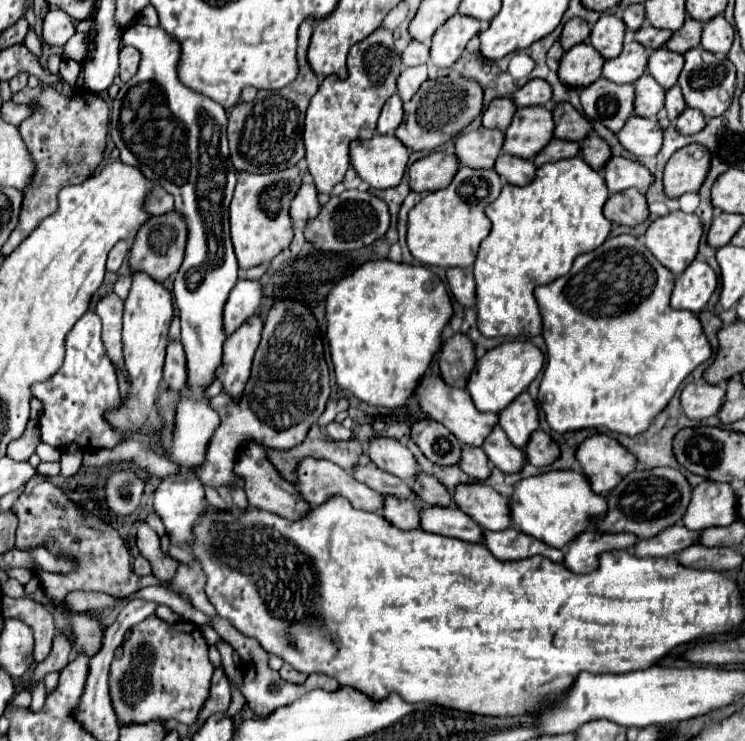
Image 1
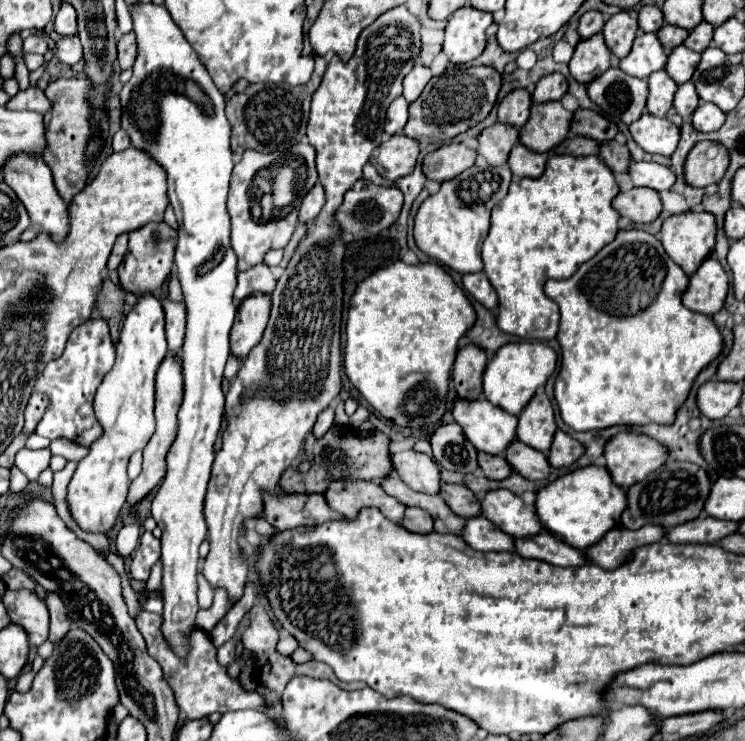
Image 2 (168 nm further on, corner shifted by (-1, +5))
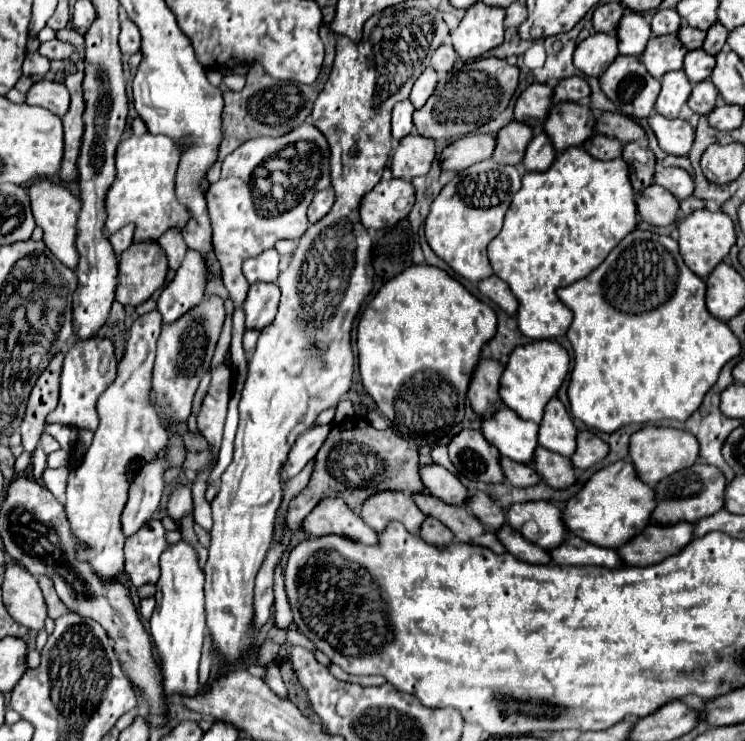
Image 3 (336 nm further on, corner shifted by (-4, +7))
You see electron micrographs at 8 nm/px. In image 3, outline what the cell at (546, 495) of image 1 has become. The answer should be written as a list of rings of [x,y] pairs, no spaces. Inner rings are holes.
[[[619,460],[597,470],[583,488],[565,502],[561,520],[569,534],[577,534],[595,546],[617,548],[625,538],[629,538],[629,534],[637,534],[641,526],[649,524],[649,510],[653,510],[653,488],[637,478],[629,460]]]

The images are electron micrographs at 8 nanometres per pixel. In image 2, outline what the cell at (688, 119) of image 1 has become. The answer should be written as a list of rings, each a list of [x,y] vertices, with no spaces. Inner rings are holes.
[[[702,102],[692,114],[692,124],[700,132],[716,132],[726,122],[726,114],[710,102]]]

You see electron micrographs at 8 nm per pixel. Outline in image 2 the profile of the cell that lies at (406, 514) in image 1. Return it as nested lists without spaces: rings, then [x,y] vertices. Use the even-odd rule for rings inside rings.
[[[406,508],[402,526],[416,534],[430,534],[434,530],[434,520],[420,508]]]

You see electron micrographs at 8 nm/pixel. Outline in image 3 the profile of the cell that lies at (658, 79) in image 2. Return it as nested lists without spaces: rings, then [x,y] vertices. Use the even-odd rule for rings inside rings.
[[[669,72],[661,78],[661,92],[655,102],[655,110],[665,118],[679,118],[681,106],[691,94],[691,84],[685,78],[685,72]]]

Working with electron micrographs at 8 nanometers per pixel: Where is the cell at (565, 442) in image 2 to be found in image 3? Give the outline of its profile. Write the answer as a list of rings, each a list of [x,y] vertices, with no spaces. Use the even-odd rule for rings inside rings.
[[[579,432],[577,434],[577,450],[573,452],[573,456],[569,460],[575,468],[585,470],[591,464],[603,460],[607,456],[607,452],[609,452],[607,444],[601,438],[597,438],[593,432]]]

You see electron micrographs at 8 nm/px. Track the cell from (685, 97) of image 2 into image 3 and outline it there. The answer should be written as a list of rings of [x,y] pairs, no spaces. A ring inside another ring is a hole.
[[[703,80],[693,86],[693,92],[687,100],[687,106],[695,114],[709,114],[709,110],[713,110],[715,104],[717,104],[717,92],[713,90],[713,84],[709,80]]]

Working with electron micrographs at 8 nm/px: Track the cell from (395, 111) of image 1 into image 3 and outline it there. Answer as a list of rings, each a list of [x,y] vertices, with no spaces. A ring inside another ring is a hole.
[[[403,100],[403,102],[395,104],[395,108],[393,108],[393,126],[391,126],[395,142],[399,142],[409,132],[413,132],[413,120],[411,120],[413,110],[415,108],[409,100]]]

